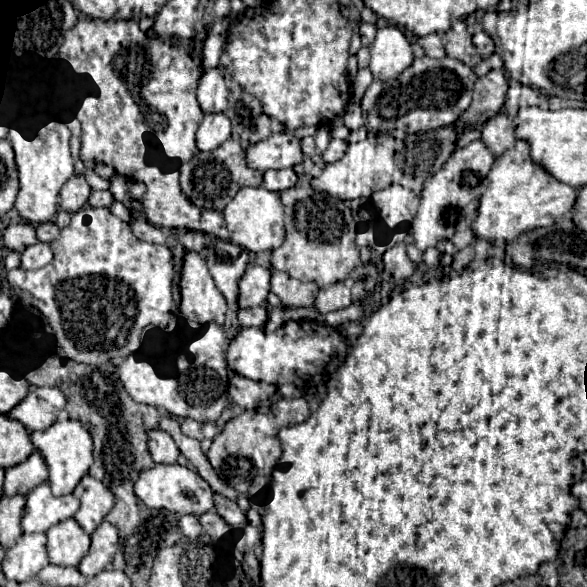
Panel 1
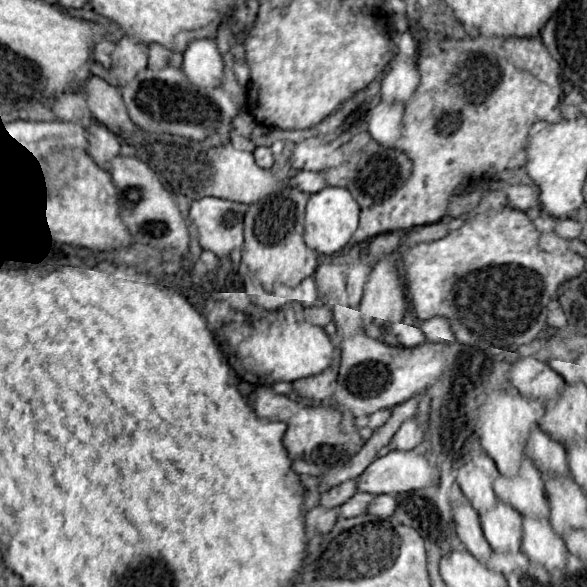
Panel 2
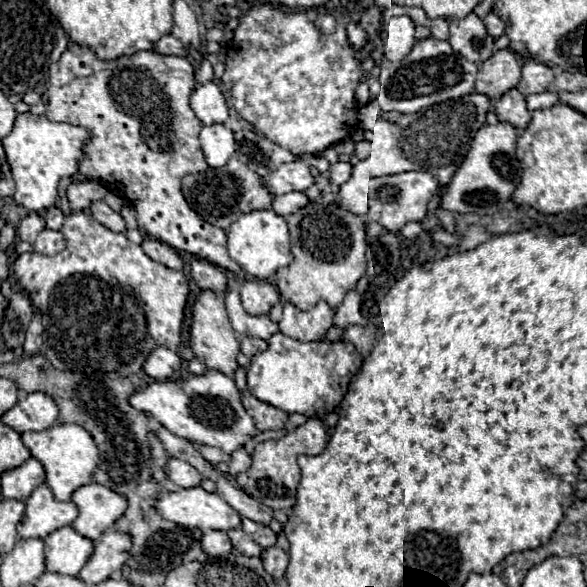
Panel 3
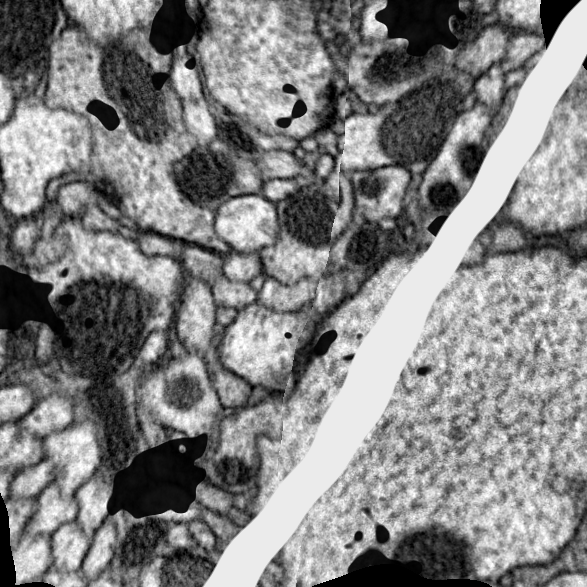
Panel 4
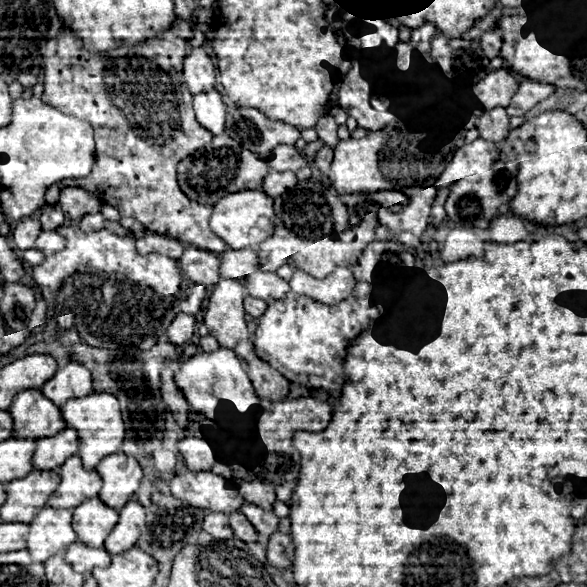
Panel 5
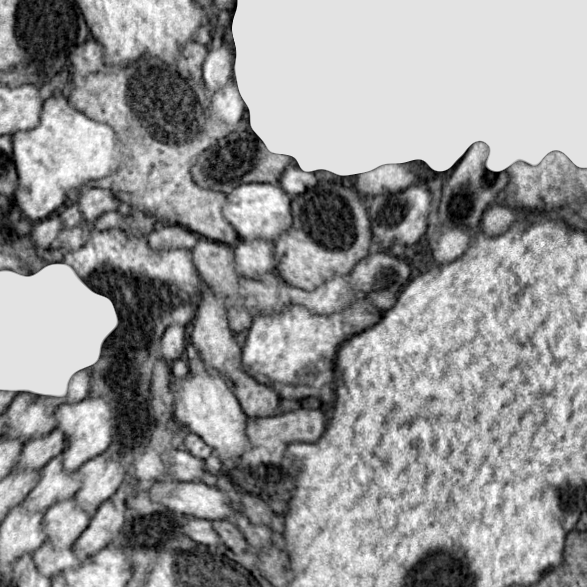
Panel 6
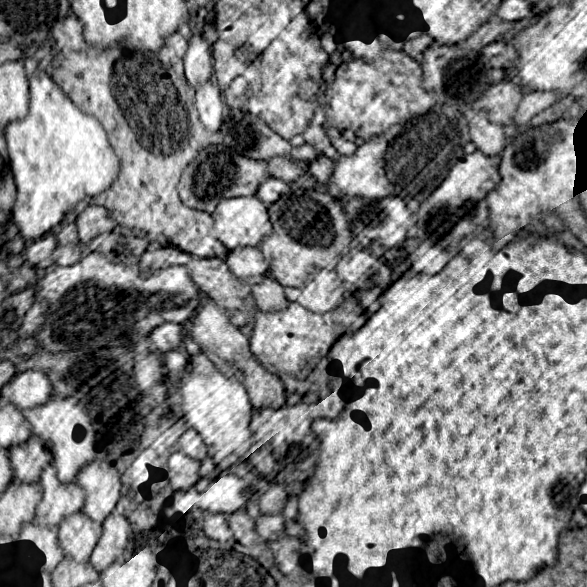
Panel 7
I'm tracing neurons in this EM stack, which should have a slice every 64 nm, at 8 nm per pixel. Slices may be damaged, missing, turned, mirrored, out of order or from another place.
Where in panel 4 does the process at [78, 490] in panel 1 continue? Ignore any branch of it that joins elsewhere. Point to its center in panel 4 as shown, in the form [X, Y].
[97, 501]

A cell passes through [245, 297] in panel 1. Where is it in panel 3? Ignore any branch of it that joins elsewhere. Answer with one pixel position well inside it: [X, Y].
[258, 297]

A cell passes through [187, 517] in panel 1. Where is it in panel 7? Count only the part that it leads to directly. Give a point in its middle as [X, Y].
[216, 525]

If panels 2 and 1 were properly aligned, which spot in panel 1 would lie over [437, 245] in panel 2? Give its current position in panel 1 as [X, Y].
[149, 249]

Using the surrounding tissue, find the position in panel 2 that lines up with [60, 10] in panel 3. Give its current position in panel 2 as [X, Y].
[548, 6]

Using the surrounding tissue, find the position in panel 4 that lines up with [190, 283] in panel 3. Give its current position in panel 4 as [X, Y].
[178, 267]

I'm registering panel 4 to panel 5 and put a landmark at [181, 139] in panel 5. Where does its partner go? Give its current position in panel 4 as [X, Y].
[176, 139]

